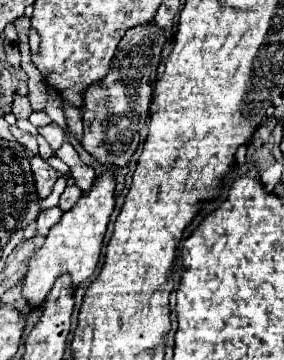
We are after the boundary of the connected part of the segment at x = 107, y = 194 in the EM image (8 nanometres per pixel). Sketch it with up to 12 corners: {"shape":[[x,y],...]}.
{"shape":[[98,176],[30,258],[22,296],[38,308],[58,276],[96,270],[114,210]]}

